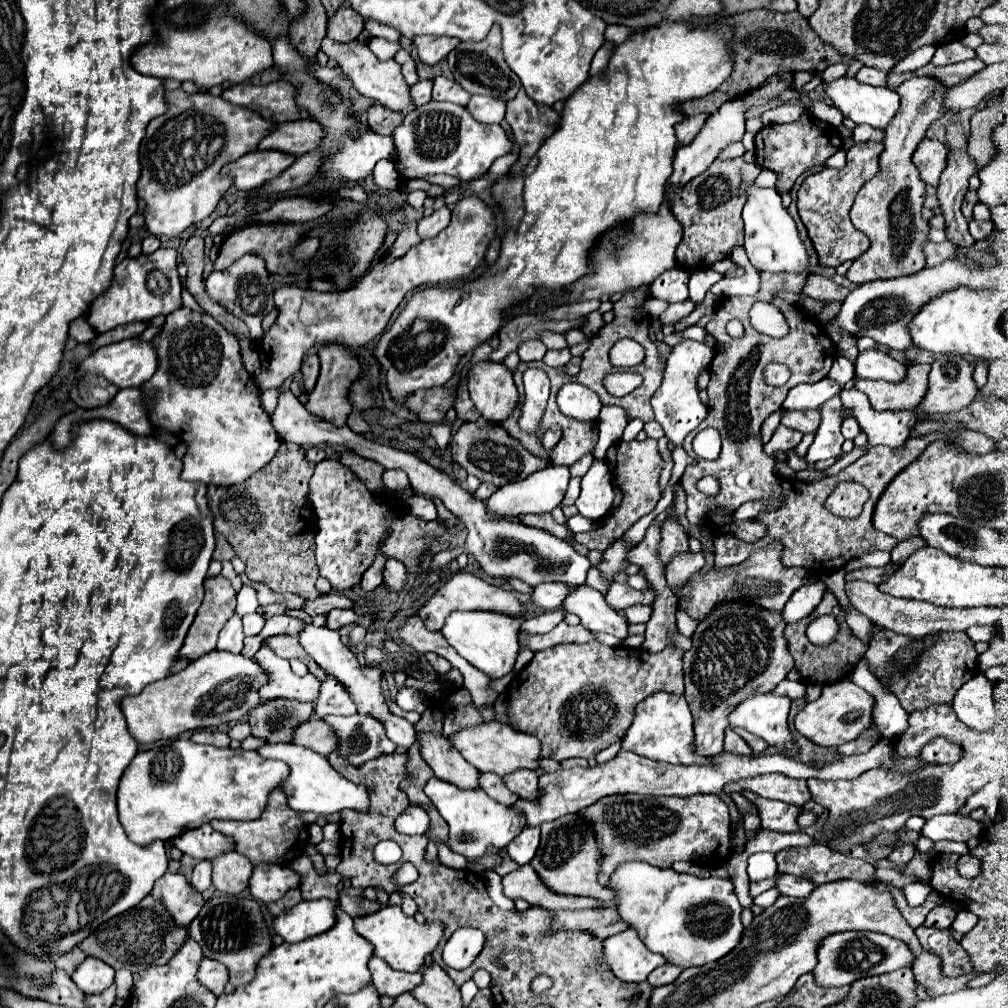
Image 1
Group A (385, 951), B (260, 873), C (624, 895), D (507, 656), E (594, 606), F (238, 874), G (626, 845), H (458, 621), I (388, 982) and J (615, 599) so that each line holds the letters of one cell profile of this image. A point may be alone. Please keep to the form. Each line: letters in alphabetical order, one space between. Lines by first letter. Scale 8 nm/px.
A
B
C
D H
E
F
G
I
J

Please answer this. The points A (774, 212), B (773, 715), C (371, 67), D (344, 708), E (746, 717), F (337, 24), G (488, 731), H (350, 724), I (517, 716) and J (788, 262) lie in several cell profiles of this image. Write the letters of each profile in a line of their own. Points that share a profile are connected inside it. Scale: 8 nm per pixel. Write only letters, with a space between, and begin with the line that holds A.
A J
B E
C
D
F
G
H
I

